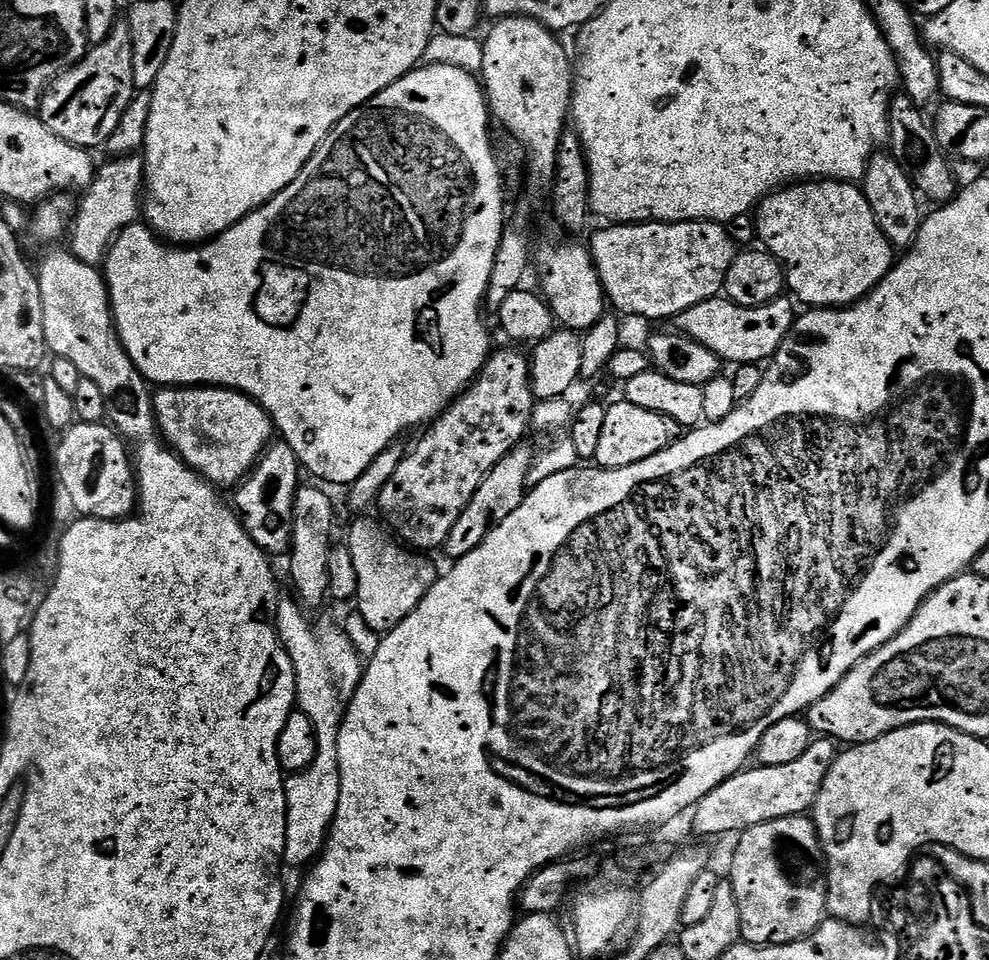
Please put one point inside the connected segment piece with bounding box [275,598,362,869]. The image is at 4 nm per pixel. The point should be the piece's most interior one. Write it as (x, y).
(328, 670)

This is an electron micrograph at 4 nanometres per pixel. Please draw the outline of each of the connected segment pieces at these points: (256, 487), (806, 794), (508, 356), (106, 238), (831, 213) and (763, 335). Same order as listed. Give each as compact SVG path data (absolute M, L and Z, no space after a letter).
M283 442L269 444L267 452L260 457L255 468L244 477L235 489L234 507L245 530L263 552L287 553L292 546L294 530L294 498L302 487L302 465L294 450Z
M816 738L798 762L786 766L748 766L735 772L696 805L693 830L700 836L720 836L732 831L739 834L767 820L805 815L816 803L818 790L822 790L822 782L837 755L837 745L831 739Z
M499 348L489 355L484 368L460 399L427 425L425 436L410 448L404 460L398 462L398 470L394 470L390 482L382 486L379 515L413 550L443 549L450 530L454 530L454 522L462 518L462 510L466 510L486 474L533 427L532 412L538 401L532 393L529 357L512 348Z
M139 155L122 156L100 164L96 179L79 201L70 229L70 251L82 262L93 266L103 265L108 258L108 249L124 228L137 223L142 216L142 197L146 192L144 161Z
M809 180L807 182L790 184L777 191L769 192L755 209L754 219L756 221L756 235L759 243L763 245L775 260L780 261L784 266L787 291L789 293L793 292L791 295L797 301L800 299L804 303L804 306L807 306L809 309L847 308L850 304L857 304L860 299L864 296L869 296L876 289L878 282L882 282L882 278L886 278L886 274L891 270L894 263L893 246L884 237L884 231L878 226L878 222L874 218L874 210L870 210L870 202L866 202L866 198L864 197L863 187L857 186L855 183L847 180Z
M717 298L698 302L698 306L690 306L690 310L675 317L674 324L683 335L706 346L706 350L713 352L725 365L763 365L776 355L776 351L790 334L792 323L796 321L797 313L792 312L791 303L793 304L791 299L781 298L766 306L747 308L738 306L733 300Z

